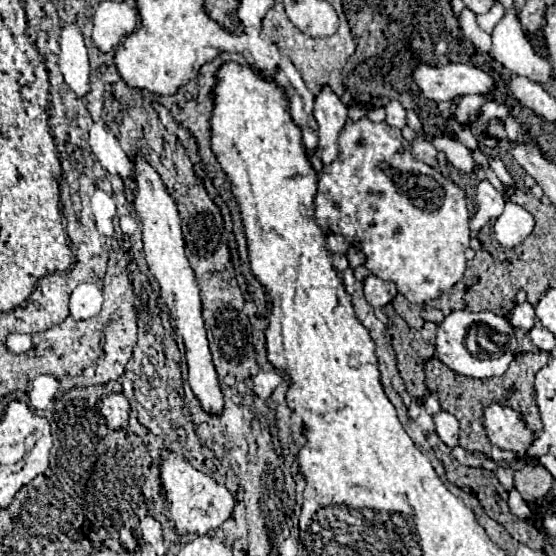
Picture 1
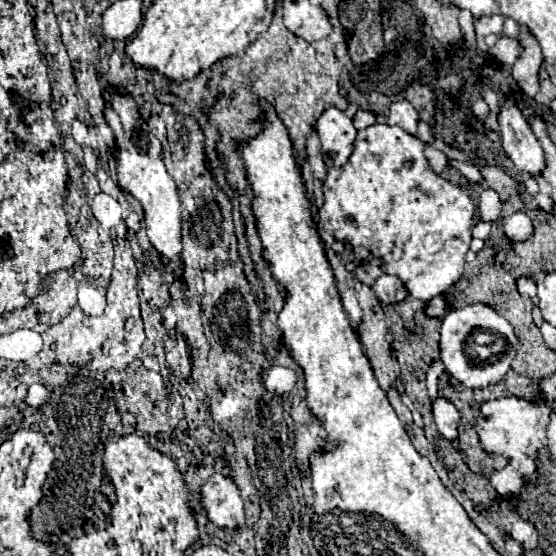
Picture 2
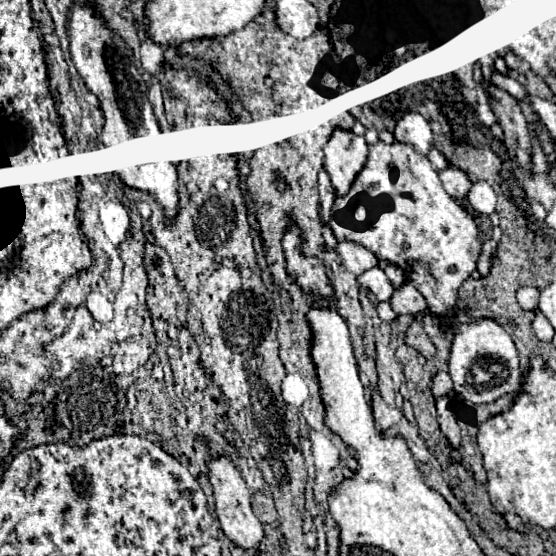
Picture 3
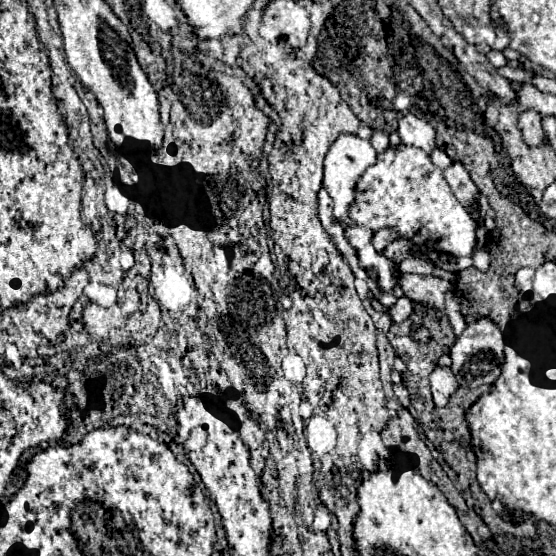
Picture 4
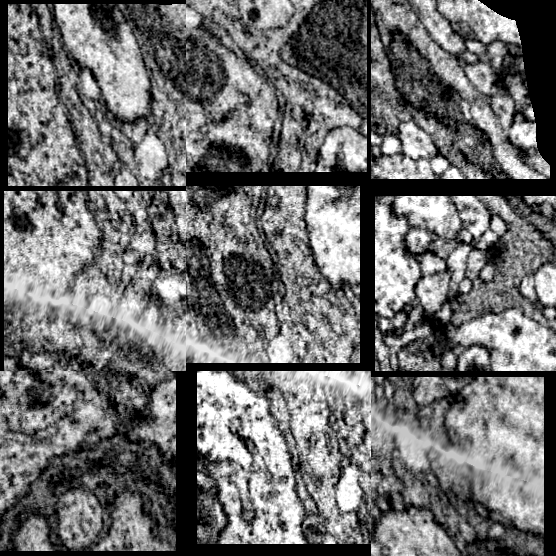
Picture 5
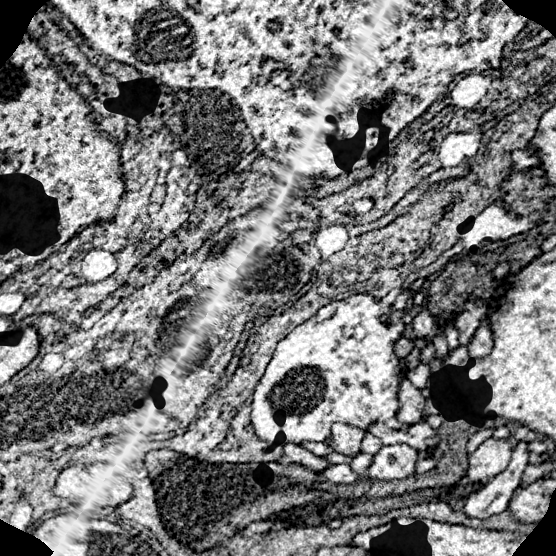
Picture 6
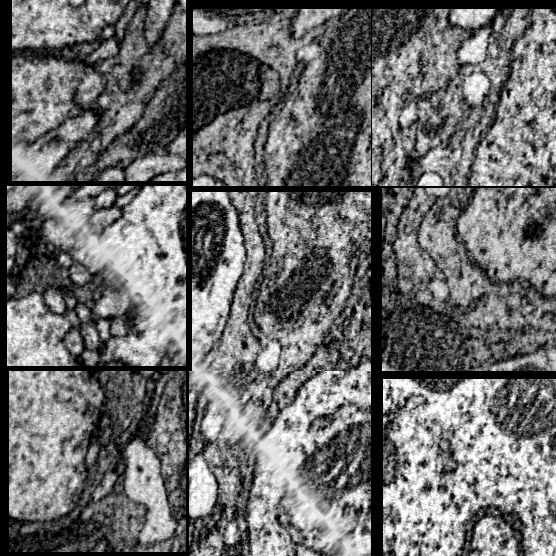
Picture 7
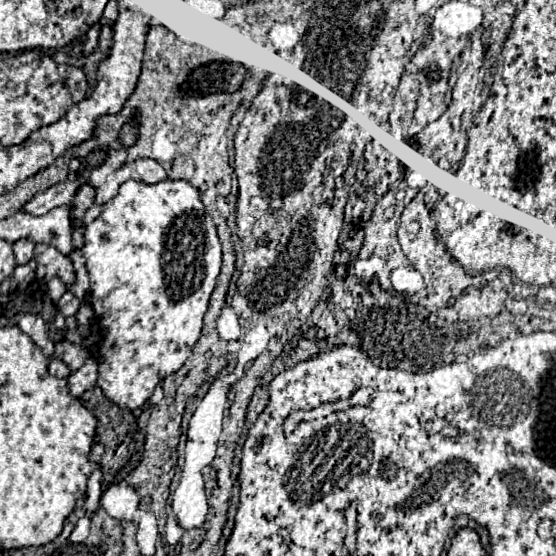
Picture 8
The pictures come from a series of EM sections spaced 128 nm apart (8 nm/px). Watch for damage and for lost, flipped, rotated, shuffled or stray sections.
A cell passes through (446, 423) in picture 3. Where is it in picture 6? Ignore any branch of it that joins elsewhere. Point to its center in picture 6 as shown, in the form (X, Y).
(468, 322)

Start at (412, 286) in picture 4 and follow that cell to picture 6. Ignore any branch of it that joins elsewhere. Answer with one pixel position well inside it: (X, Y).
(413, 410)

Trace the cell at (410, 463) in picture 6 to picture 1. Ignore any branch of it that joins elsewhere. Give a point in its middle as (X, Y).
(426, 152)

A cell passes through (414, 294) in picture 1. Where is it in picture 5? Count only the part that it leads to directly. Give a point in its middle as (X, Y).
(428, 207)

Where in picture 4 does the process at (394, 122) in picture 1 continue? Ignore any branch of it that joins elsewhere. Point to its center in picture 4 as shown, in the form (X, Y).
(414, 132)

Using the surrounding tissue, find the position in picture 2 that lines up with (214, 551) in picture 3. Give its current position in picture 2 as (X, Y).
(210, 538)

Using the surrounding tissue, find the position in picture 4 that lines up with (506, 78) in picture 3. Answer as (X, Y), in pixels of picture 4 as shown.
(501, 62)

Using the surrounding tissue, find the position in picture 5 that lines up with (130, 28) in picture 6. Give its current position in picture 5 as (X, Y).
(6, 378)

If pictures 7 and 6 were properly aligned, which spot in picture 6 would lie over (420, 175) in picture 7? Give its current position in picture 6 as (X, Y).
(101, 282)

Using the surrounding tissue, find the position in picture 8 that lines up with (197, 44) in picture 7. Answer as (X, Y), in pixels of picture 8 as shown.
(177, 41)

